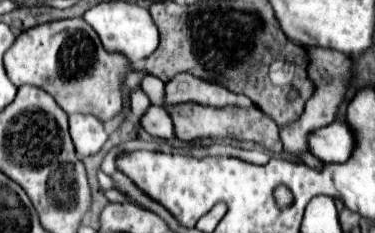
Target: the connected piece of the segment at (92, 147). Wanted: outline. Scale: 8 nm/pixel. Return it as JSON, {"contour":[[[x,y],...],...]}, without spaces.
{"contour":[[[69,115],[69,131],[77,155],[95,155],[107,141],[107,129],[95,115]]]}

